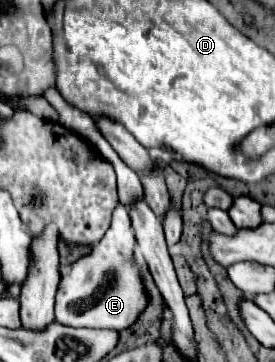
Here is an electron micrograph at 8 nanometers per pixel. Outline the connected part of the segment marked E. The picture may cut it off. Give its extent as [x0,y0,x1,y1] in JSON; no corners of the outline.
[54,204,148,330]

